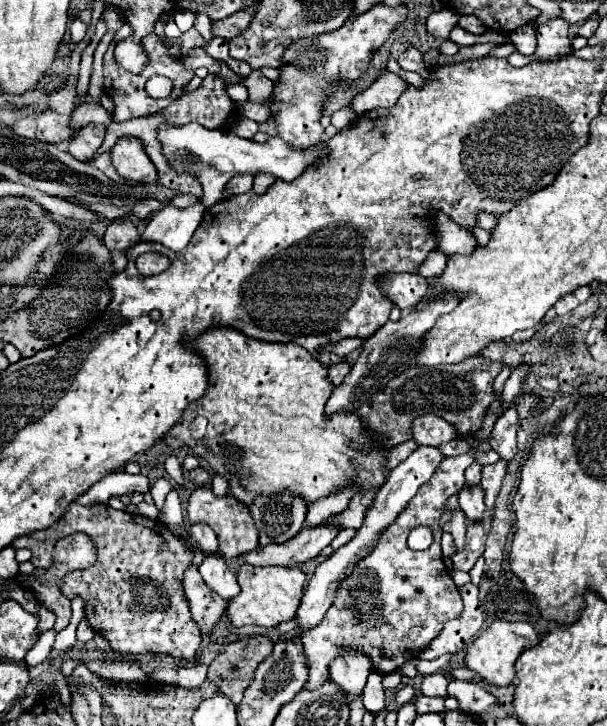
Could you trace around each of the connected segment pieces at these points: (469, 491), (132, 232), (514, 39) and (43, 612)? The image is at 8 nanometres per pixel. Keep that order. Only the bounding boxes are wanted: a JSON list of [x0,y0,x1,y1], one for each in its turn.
[[459,484,485,520],[103,218,141,250],[509,24,537,54],[37,606,55,636]]

